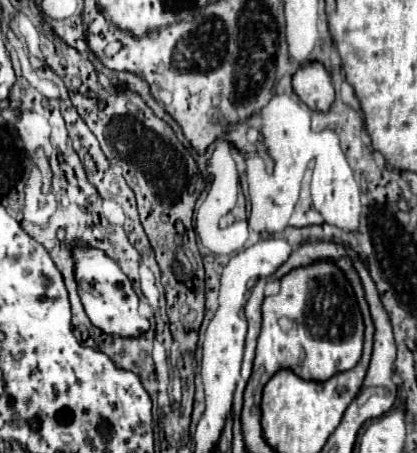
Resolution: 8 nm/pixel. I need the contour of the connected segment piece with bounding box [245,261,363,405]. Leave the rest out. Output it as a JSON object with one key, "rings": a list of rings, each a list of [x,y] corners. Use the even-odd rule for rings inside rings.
{"rings":[[[315,261],[307,267],[299,267],[287,273],[279,281],[279,295],[265,297],[263,327],[257,341],[253,373],[245,387],[245,405],[259,405],[259,393],[255,395],[255,391],[261,391],[261,387],[281,369],[291,369],[305,381],[327,381],[335,373],[357,365],[363,351],[363,317],[357,307],[353,289],[349,287],[349,281],[345,287],[345,281],[345,275],[335,263]],[[279,317],[289,317],[293,327],[283,331],[277,325]]]}

